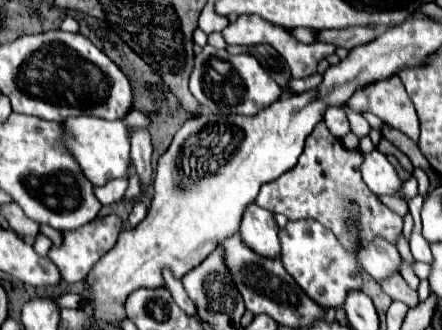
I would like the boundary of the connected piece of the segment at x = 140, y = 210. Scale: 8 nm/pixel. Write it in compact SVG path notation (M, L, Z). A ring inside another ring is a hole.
M136 202L136 204L134 204L134 208L132 208L132 212L130 212L130 218L128 218L128 226L130 226L130 228L138 226L138 224L144 220L146 212L148 212L148 208L146 208L142 202Z

